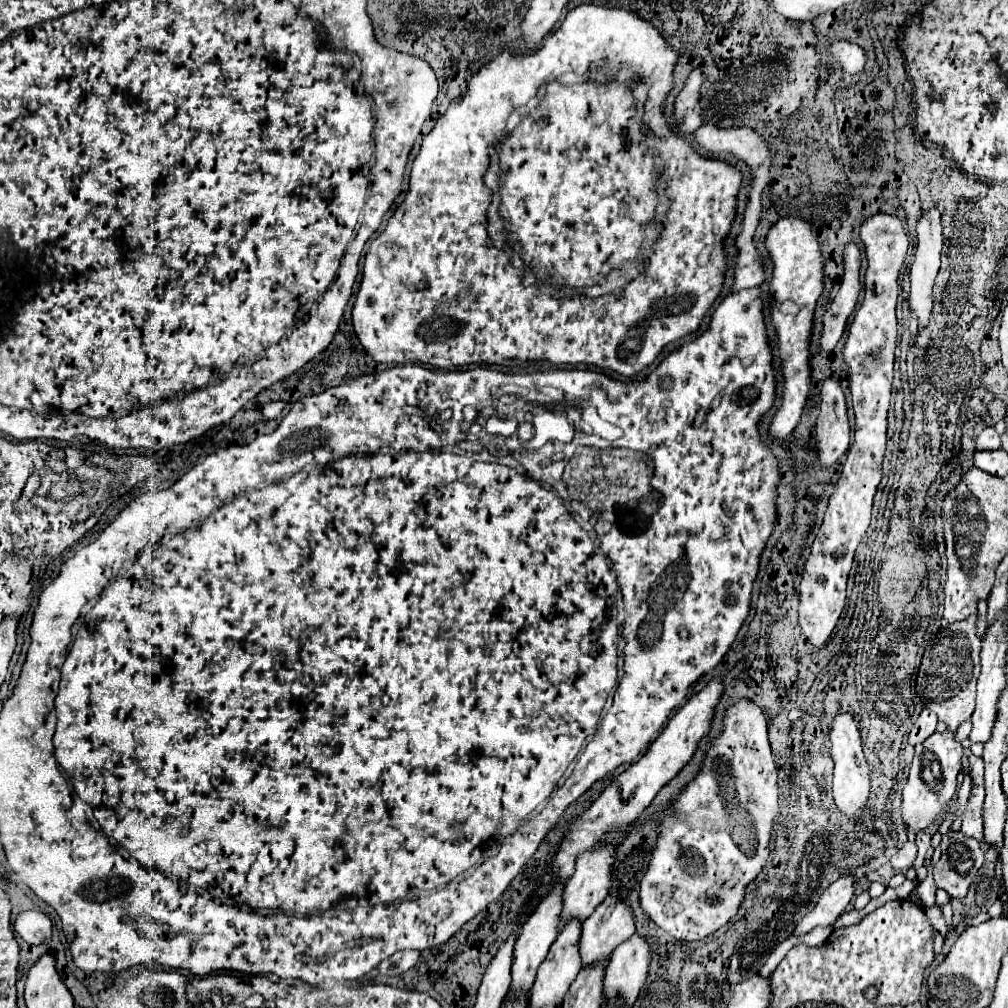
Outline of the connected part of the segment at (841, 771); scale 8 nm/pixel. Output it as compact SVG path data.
M839 713L833 719L831 757L835 761L835 775L833 775L835 805L847 817L855 817L863 809L863 805L865 805L865 801L869 797L869 765L867 765L865 755L863 755L857 721L855 721L855 717L851 713Z

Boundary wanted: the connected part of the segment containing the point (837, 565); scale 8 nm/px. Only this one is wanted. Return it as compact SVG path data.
M875 213L867 217L861 225L859 235L869 261L865 273L865 297L849 325L849 337L843 349L843 359L849 371L849 391L855 409L853 445L847 451L847 461L843 465L835 491L829 497L823 525L811 545L799 583L799 625L803 635L815 647L821 647L829 639L845 607L845 587L853 555L863 533L869 527L873 497L881 481L881 463L887 441L887 409L891 403L891 381L897 341L897 281L909 247L901 219L889 213Z

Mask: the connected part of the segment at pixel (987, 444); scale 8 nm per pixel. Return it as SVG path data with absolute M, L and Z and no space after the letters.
M985 427L979 437L977 437L977 443L975 443L975 449L977 451L985 451L985 449L999 449L1001 443L999 443L999 435L993 427Z

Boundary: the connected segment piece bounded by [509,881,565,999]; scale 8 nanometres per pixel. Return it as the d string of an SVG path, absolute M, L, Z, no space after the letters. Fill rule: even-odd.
M557 881L557 887L551 891L551 895L537 905L537 909L531 913L527 923L521 927L521 933L519 933L519 937L515 941L515 949L513 949L513 967L511 967L513 983L509 987L511 999L517 999L517 997L525 995L533 987L533 979L535 979L537 967L543 963L543 959L549 953L551 943L557 937L557 919L559 919L559 913L561 913L561 891L563 891L563 885L565 885L565 881Z

